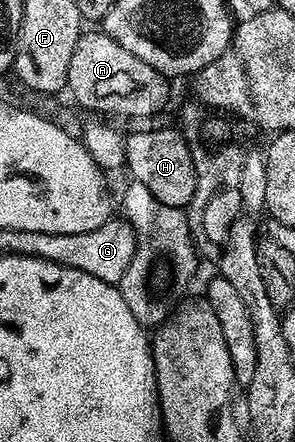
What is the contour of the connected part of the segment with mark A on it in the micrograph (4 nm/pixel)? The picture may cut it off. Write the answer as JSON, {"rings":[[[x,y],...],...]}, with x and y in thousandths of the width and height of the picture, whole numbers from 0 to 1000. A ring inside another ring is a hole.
{"rings":[[[349,70],[275,72],[264,97],[251,97],[224,201],[285,247],[329,247],[339,260],[397,256],[410,269],[529,260],[569,229],[569,192],[573,176],[508,143],[481,143],[468,124],[441,124],[427,106],[400,106]]]}

